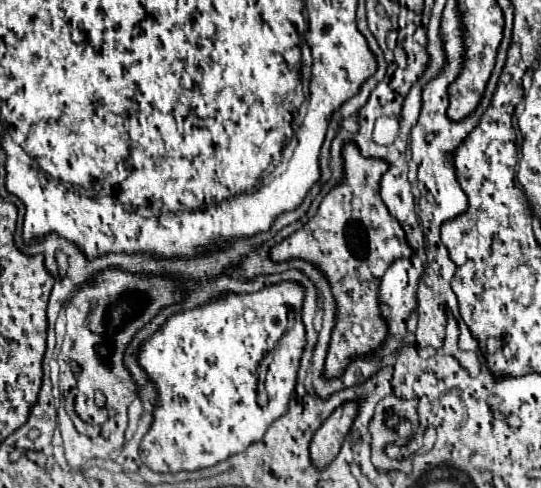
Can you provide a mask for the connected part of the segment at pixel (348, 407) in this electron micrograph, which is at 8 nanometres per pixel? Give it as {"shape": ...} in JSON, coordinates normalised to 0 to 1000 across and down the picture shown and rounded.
{"shape":[[[641,824],[630,836],[623,836],[601,865],[597,873],[582,885],[582,898],[575,902],[575,947],[586,963],[597,963],[604,951],[619,943],[627,930],[627,918],[645,889],[645,877],[652,869],[660,844],[660,828]]]}

